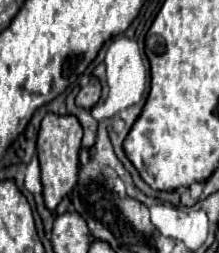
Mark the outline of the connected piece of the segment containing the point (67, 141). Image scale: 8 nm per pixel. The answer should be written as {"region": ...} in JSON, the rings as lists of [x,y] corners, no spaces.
{"region":[[[47,112],[43,118],[43,130],[39,130],[39,140],[37,140],[37,152],[39,152],[39,162],[41,162],[41,178],[43,178],[43,196],[45,204],[49,210],[55,210],[57,204],[63,200],[65,194],[73,190],[79,178],[79,150],[81,150],[81,138],[83,138],[83,128],[81,122],[67,114],[59,116],[53,112]]]}

